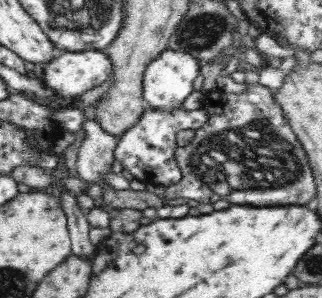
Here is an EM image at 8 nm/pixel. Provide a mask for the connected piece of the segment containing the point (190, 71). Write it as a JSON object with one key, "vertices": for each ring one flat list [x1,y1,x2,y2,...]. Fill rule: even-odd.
{"vertices":[[170,48,161,52,156,60,151,60,144,72,142,92,146,108,172,110,183,105,188,95,195,91,192,84,201,72,201,65,199,59,186,52,178,52]]}

